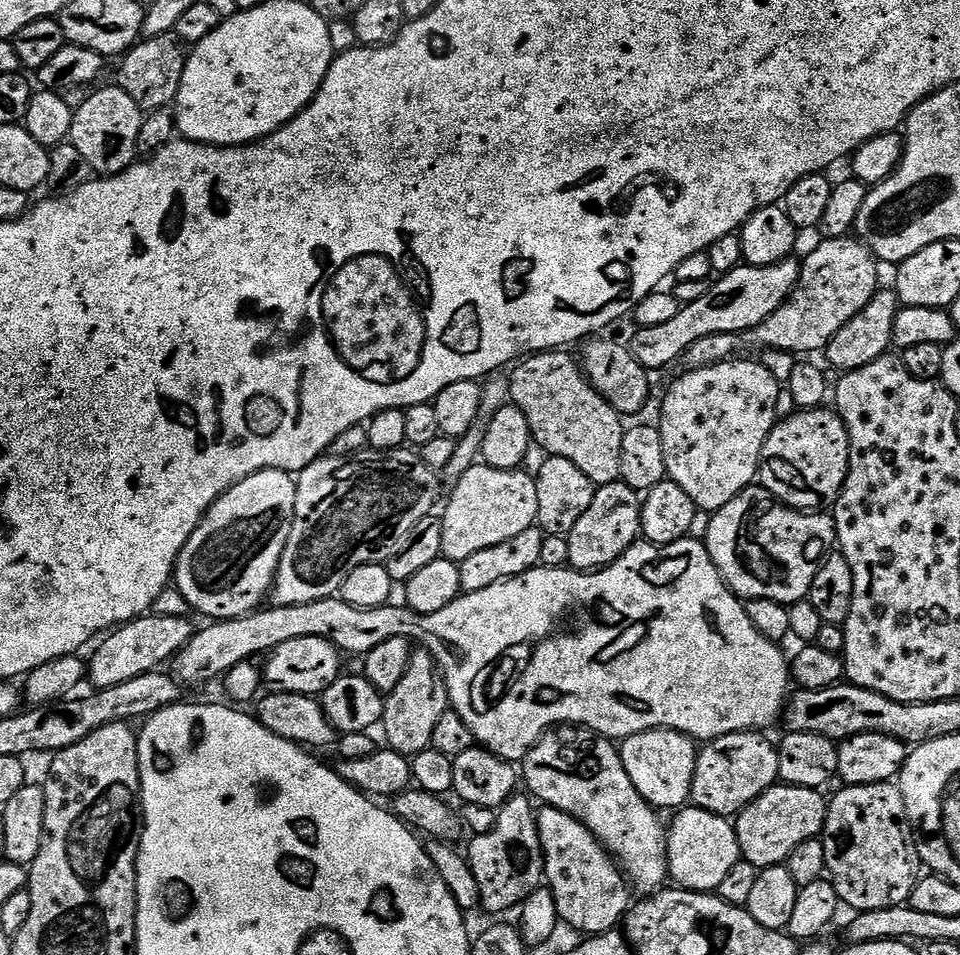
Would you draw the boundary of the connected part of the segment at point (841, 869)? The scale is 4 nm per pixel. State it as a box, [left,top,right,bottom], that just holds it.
[822,782,922,913]

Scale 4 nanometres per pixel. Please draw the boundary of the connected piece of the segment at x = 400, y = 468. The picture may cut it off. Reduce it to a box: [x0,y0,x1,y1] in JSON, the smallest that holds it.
[270,446,442,606]

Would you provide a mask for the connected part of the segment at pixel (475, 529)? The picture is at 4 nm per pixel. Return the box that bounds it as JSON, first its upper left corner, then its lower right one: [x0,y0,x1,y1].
[442,462,538,561]

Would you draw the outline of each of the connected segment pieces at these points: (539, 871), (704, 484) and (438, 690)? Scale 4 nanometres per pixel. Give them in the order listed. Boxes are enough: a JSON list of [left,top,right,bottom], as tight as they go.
[[466,794,545,912],[658,358,782,513],[382,650,449,758]]

